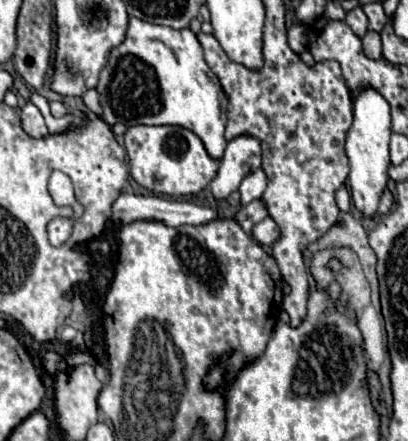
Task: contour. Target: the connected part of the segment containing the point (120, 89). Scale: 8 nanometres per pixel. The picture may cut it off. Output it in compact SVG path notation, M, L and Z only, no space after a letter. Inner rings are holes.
M131 18L125 42L111 50L111 58L99 76L97 92L103 104L103 120L109 126L117 122L125 126L183 126L201 138L211 158L221 160L227 144L223 138L227 98L203 58L197 36L189 28L173 30Z

